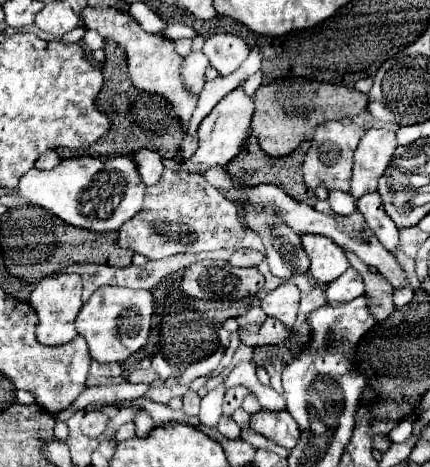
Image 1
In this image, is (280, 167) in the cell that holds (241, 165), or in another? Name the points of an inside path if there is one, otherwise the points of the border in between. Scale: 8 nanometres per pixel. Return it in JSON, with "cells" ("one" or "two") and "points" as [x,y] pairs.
{"cells":"one","points":[[261,163]]}

